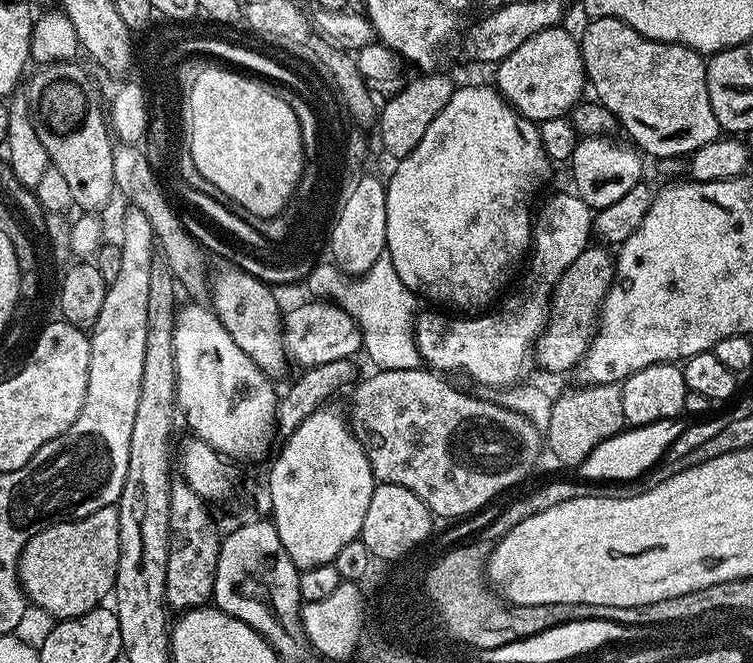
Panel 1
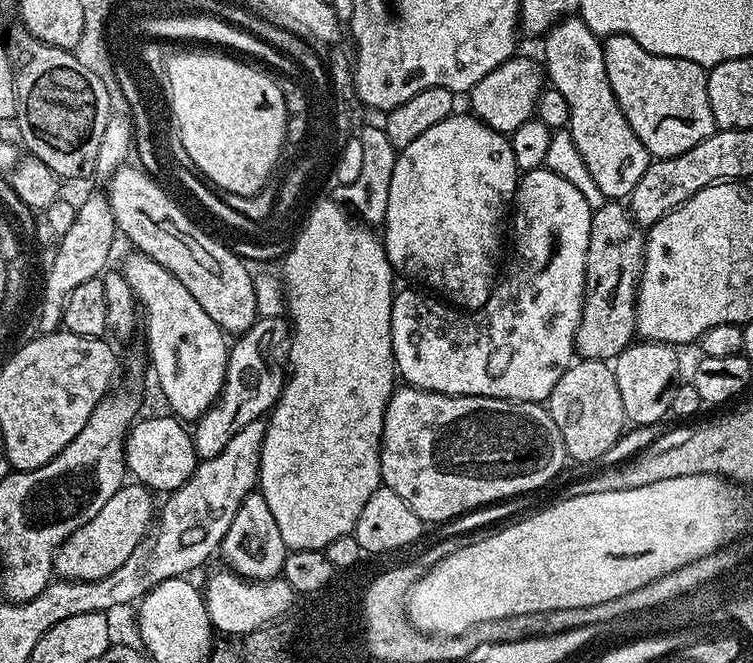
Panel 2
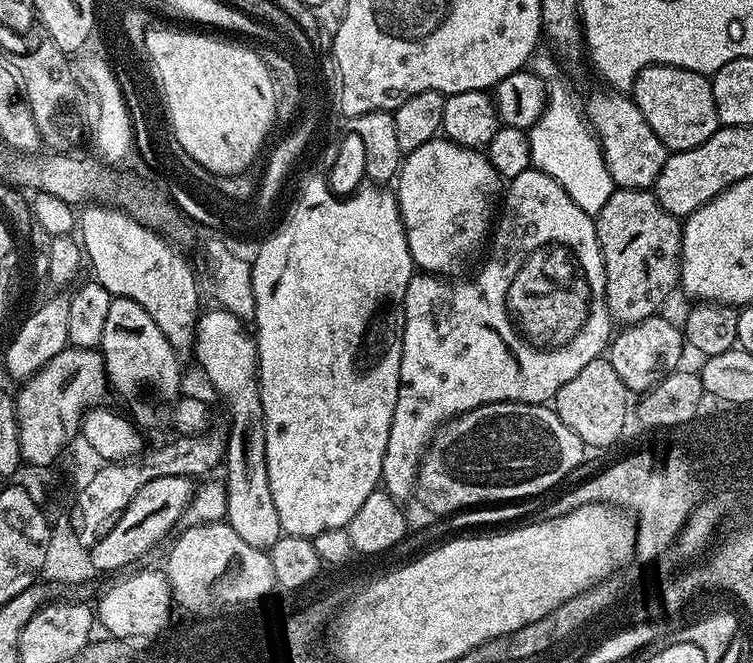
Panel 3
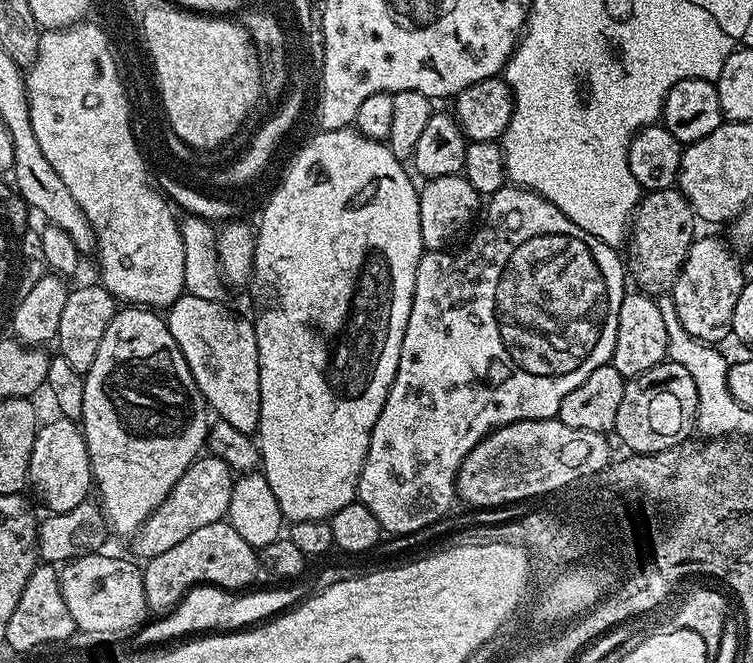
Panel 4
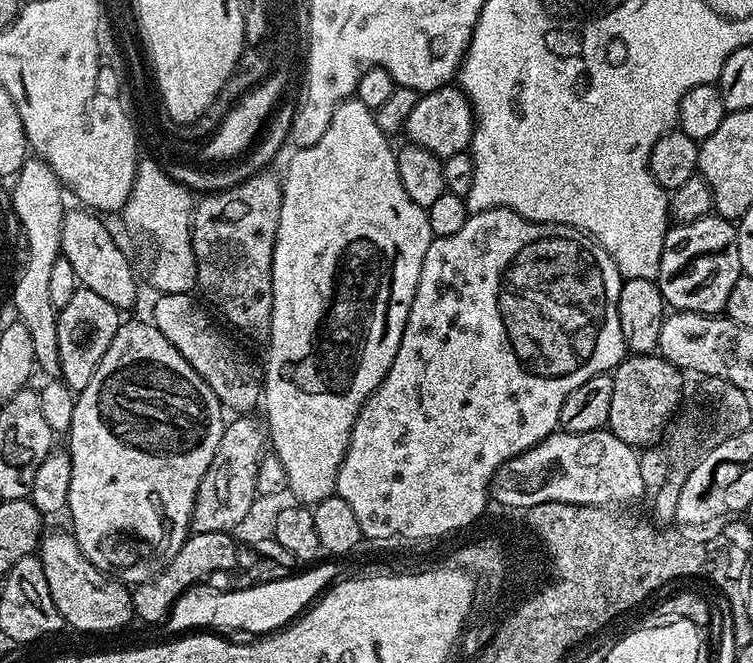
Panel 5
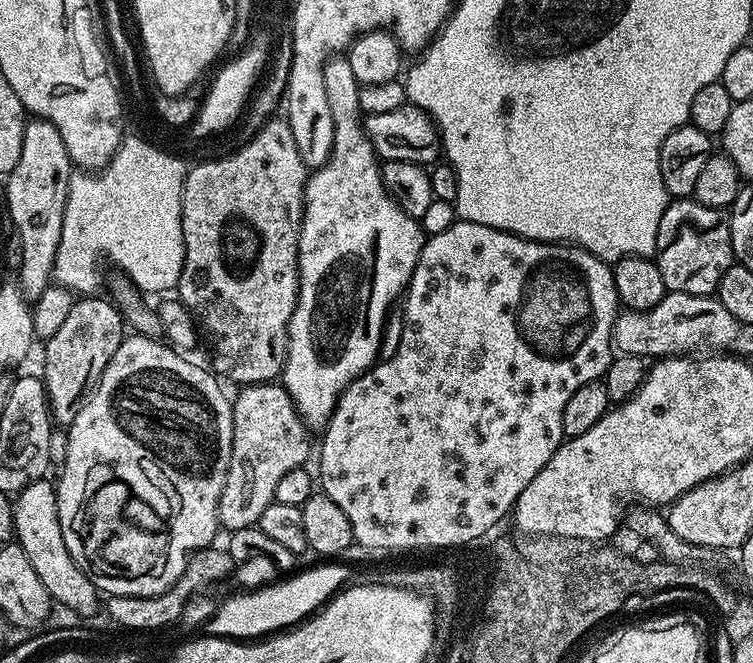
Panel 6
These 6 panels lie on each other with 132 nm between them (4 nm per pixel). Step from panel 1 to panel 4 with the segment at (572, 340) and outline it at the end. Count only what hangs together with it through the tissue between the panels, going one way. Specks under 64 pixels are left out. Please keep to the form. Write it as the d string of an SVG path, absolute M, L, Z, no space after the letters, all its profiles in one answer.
M673 186L666 190L645 191L640 197L640 204L632 217L630 225L630 245L632 244L632 260L636 265L631 265L630 276L637 280L639 287L648 294L664 294L671 289L676 281L676 275L680 273L682 262L690 250L692 241L697 239L698 221L696 212L690 206L690 202L680 193L679 187Z

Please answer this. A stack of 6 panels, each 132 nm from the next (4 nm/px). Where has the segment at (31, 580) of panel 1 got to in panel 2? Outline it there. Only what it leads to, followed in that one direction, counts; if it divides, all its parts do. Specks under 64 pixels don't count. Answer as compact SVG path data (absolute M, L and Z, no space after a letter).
M125 483L123 488L116 491L114 498L110 498L110 502L106 502L106 506L102 506L102 510L98 510L98 514L94 514L90 522L86 522L86 526L78 526L78 530L74 530L74 534L70 534L66 542L62 542L62 546L56 550L55 575L66 580L97 580L106 578L106 574L114 574L114 570L118 570L118 566L122 566L122 562L126 562L126 558L134 554L134 546L138 546L149 535L154 524L152 499L153 493L144 485Z

